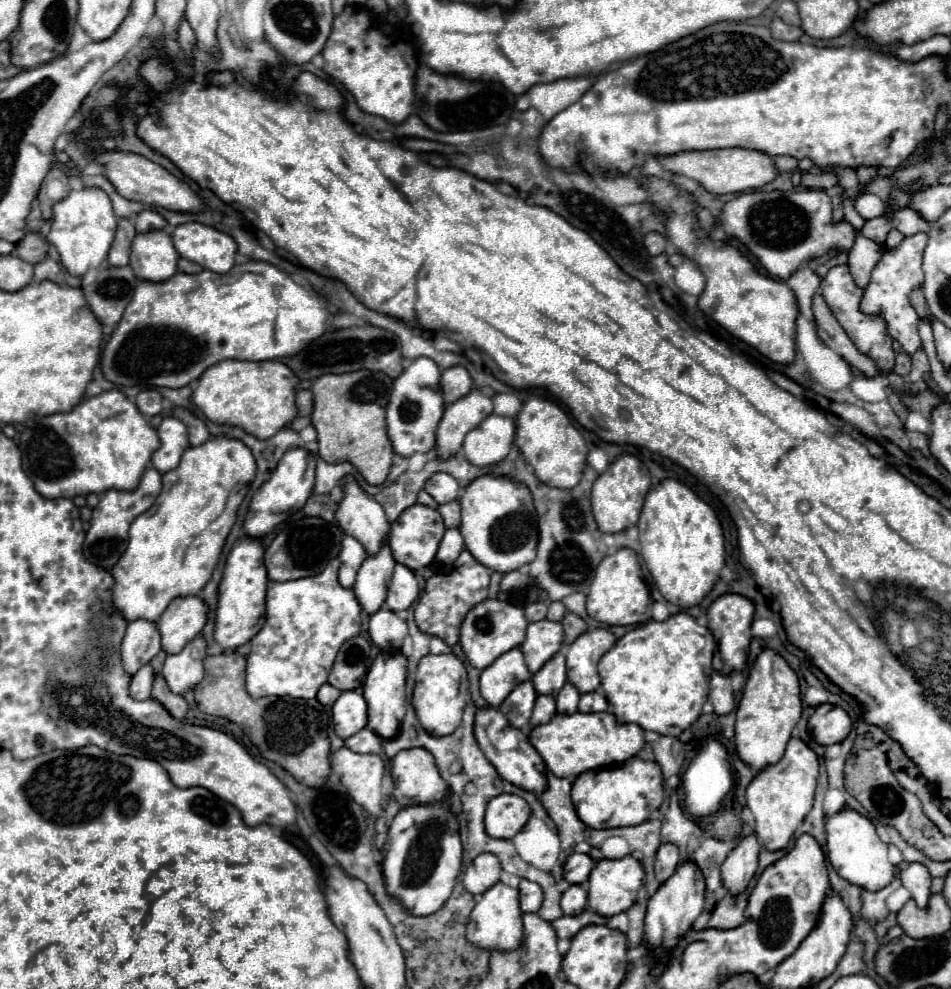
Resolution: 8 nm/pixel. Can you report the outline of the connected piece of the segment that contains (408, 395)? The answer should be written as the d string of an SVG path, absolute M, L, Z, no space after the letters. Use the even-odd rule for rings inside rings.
M416 358L396 380L386 406L386 430L392 448L398 456L412 456L414 452L430 452L436 442L436 426L444 414L444 398L438 388L426 384L440 384L440 368L434 360Z

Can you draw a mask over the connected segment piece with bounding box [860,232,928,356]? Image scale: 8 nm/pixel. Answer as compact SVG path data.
M918 232L914 236L906 236L896 248L884 248L878 264L872 270L870 284L864 288L864 296L860 302L860 310L864 314L876 314L882 316L888 328L888 336L896 340L908 356L912 356L922 344L918 336L918 314L914 306L910 304L910 292L922 286L924 274L922 274L922 254L928 244L928 236L924 232Z

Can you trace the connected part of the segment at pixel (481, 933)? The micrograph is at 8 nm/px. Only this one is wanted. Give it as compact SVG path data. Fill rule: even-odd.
M498 882L488 892L484 892L470 914L466 936L470 944L476 944L476 948L484 948L490 952L492 948L500 948L500 952L510 952L512 948L516 948L516 944L522 944L524 924L522 924L522 910L518 904L518 890Z

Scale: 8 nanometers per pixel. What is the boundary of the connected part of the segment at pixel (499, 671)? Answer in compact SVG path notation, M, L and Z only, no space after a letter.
M514 648L502 654L494 664L482 670L482 692L480 694L490 706L498 708L506 700L508 692L516 688L516 684L522 684L524 680L530 680L530 678L532 674L526 668L520 648Z

